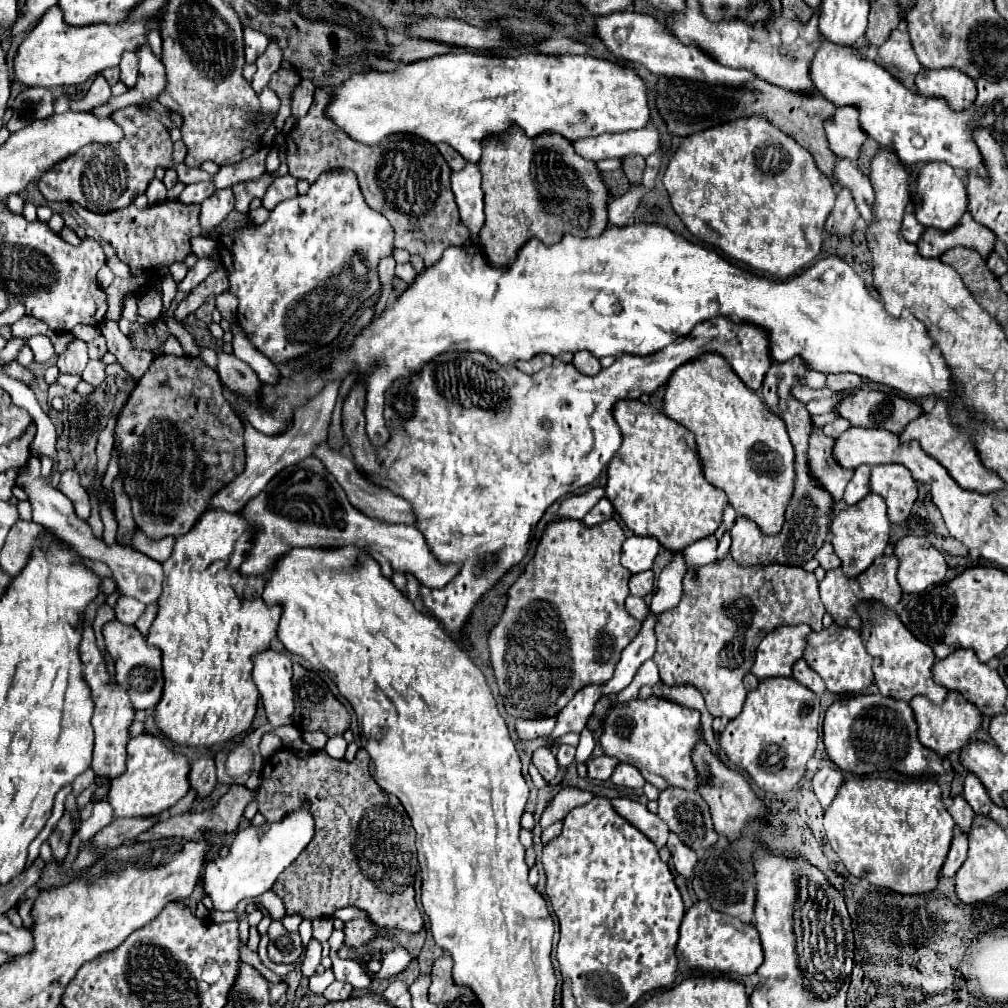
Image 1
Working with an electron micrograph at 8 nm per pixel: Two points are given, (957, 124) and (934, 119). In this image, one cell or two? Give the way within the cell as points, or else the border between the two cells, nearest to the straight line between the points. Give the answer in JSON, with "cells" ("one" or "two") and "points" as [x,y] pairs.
{"cells":"one","points":[[946,119]]}

